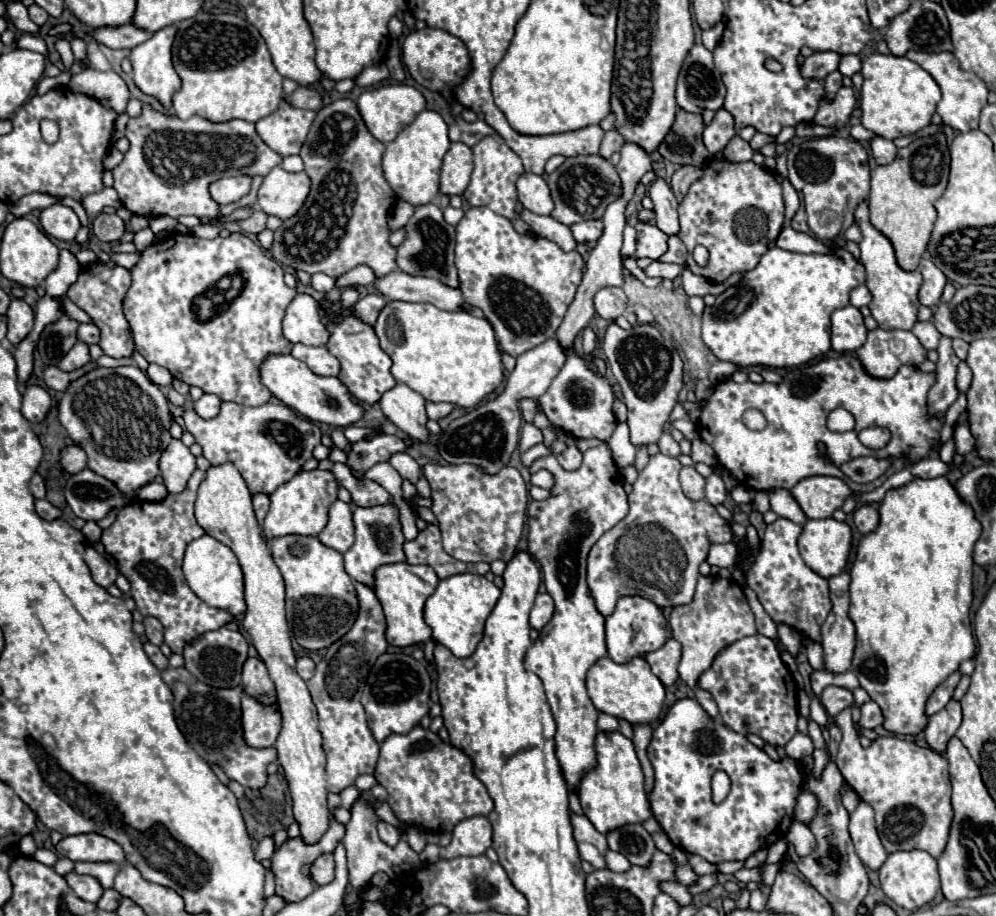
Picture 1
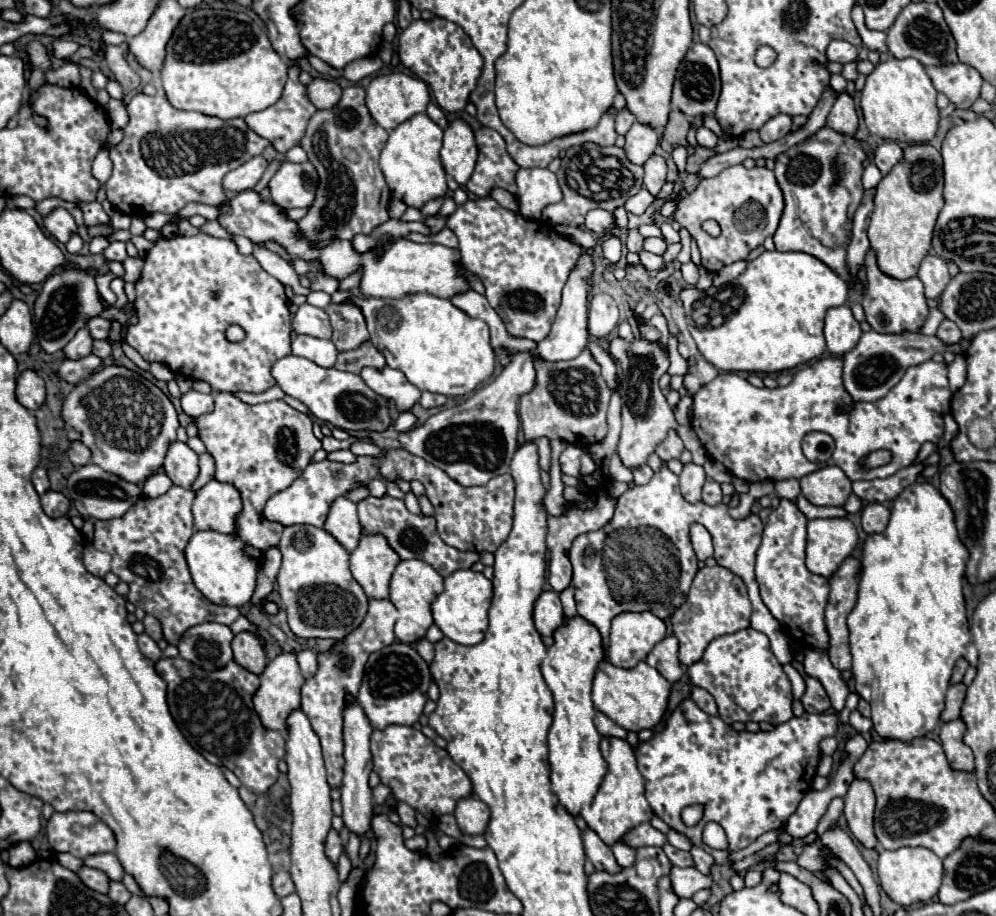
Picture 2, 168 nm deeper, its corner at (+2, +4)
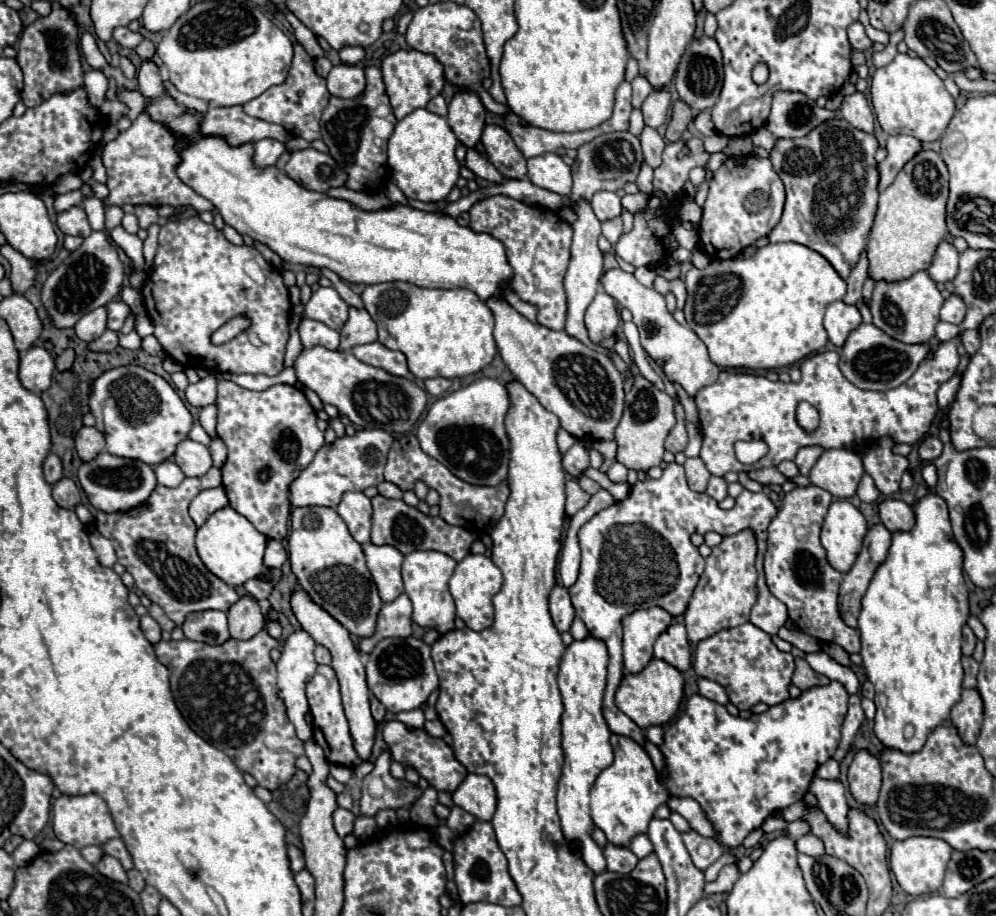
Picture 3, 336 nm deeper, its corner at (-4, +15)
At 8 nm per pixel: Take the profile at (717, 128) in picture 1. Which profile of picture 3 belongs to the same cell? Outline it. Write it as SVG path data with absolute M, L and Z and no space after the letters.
M706 109L706 111L700 111L700 113L696 115L694 127L696 127L696 131L698 131L700 135L704 135L704 137L714 135L714 123L712 123L712 119L710 119L710 111L708 111L708 109Z

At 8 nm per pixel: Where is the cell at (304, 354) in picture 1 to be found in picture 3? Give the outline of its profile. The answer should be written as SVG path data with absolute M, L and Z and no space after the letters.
M302 319L298 333L300 333L304 349L316 347L316 345L324 345L326 349L338 349L338 343L340 343L338 331L330 329L328 325L324 325L320 321L314 321L314 319Z

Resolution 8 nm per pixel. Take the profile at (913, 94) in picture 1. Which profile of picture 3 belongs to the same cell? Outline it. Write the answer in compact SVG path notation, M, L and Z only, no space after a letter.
M898 53L890 65L876 69L870 91L878 123L888 135L912 135L922 143L932 143L942 137L946 125L956 113L954 97L920 57Z

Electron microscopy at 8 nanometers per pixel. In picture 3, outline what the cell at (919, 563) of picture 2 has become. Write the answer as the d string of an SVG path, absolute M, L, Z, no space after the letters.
M928 493L914 505L916 525L910 531L894 533L886 561L874 573L862 599L858 629L862 635L862 659L868 679L876 687L874 733L886 749L916 753L924 747L928 735L942 725L950 709L962 695L962 625L968 619L968 589L962 575L962 549L952 541L952 529L946 503Z

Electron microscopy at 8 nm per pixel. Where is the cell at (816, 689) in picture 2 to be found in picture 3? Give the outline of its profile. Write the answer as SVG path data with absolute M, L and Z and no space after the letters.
M796 657L794 661L796 661L796 669L794 669L794 675L792 675L792 683L798 689L806 691L806 689L810 689L814 685L828 685L830 683L830 679L816 673L814 669L810 669L810 665L802 657Z

